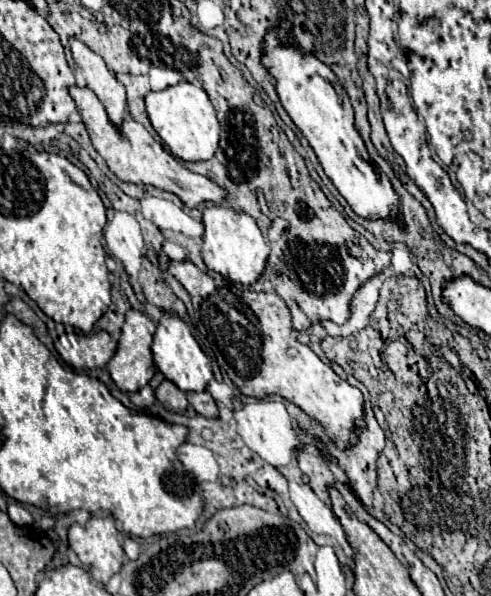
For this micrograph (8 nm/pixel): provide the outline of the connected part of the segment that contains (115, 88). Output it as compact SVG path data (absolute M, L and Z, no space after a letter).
M76 38L70 40L72 46L72 56L78 68L82 70L86 78L86 86L98 96L98 100L104 104L108 112L108 120L120 128L124 118L128 116L128 104L126 104L126 88L118 78L106 68L104 60L88 50L82 42L76 42Z

